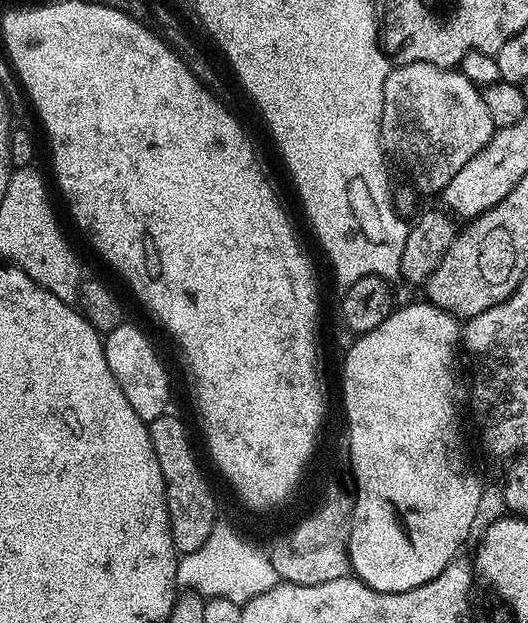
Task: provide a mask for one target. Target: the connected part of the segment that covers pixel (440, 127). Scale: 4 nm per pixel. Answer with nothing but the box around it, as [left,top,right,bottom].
[381,62,496,195]

